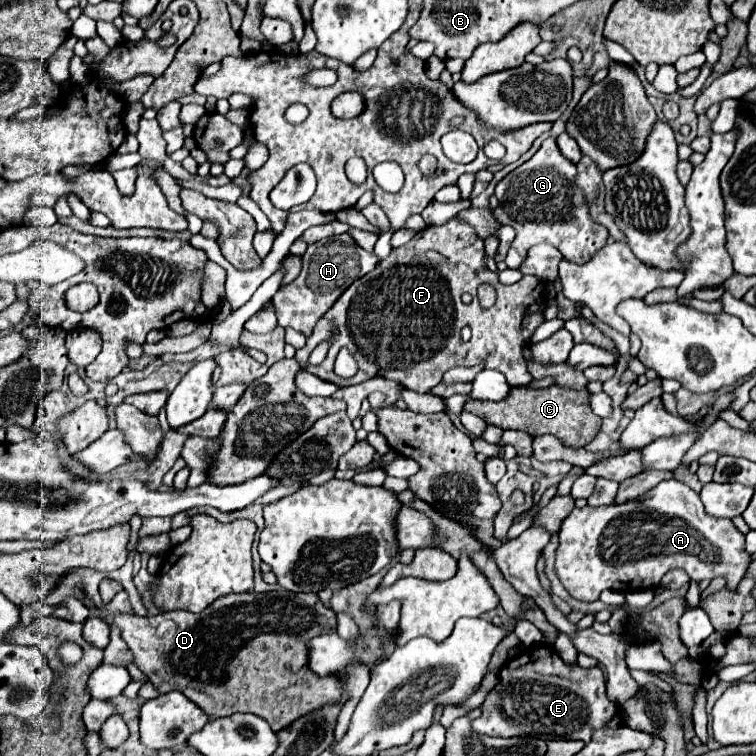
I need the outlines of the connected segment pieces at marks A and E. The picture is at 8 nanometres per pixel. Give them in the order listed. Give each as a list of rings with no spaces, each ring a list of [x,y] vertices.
[[[677,479],[661,481],[655,489],[645,493],[645,497],[627,501],[613,507],[575,507],[571,515],[563,521],[559,533],[559,549],[555,571],[563,587],[579,601],[597,601],[601,591],[611,589],[619,593],[653,589],[669,569],[683,569],[691,579],[715,579],[725,577],[727,587],[735,589],[743,579],[751,557],[745,551],[745,535],[741,535],[729,519],[717,519],[705,513],[699,495]]]
[[[541,645],[535,649],[527,649],[525,653],[507,661],[507,665],[499,673],[497,687],[487,695],[483,703],[483,715],[471,723],[473,731],[479,735],[489,735],[489,737],[543,737],[543,741],[581,739],[589,743],[593,731],[607,727],[611,725],[611,721],[619,719],[617,705],[611,703],[605,695],[605,677],[599,667],[581,669],[579,665],[569,667],[561,661],[561,677],[559,677],[555,675],[555,671],[545,671],[545,669],[551,669],[551,667],[545,667],[545,663],[555,663],[555,661],[547,661],[551,657],[559,657],[559,655],[553,653],[551,647]]]

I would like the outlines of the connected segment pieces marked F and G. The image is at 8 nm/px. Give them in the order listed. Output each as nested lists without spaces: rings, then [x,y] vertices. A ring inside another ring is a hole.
[[[457,217],[443,225],[421,229],[409,243],[393,249],[371,273],[353,281],[317,323],[305,347],[297,349],[295,359],[303,363],[311,375],[339,387],[347,385],[343,377],[333,373],[333,363],[343,347],[353,353],[359,365],[353,385],[371,377],[385,377],[411,391],[425,393],[431,391],[441,381],[443,373],[455,365],[497,369],[505,375],[511,387],[529,385],[533,377],[527,371],[521,351],[531,343],[535,327],[543,323],[543,281],[525,275],[515,285],[501,285],[495,273],[481,267],[483,255],[483,241],[475,235],[471,225]],[[427,251],[437,251],[443,261],[429,261]],[[483,283],[493,285],[497,291],[495,305],[485,311],[477,301],[477,287]],[[463,293],[473,295],[471,305],[463,305]],[[465,325],[473,331],[469,343],[461,343],[459,339],[459,331]],[[331,329],[335,331],[333,339]],[[321,341],[329,341],[327,357],[319,365],[309,365],[307,359]]]
[[[549,137],[527,163],[497,183],[495,195],[499,205],[495,209],[495,217],[503,225],[511,225],[515,229],[515,239],[505,257],[509,269],[519,269],[527,251],[539,243],[557,247],[563,259],[579,265],[591,259],[595,251],[607,243],[609,233],[603,225],[591,219],[587,199],[575,183],[575,177],[577,167],[559,153],[557,137]]]

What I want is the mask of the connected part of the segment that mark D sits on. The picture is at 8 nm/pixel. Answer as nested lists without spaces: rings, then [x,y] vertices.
[[[273,591],[273,593],[261,593],[261,595],[255,595],[255,593],[231,593],[231,595],[225,595],[225,597],[219,597],[211,607],[207,607],[203,613],[191,613],[191,611],[181,611],[181,609],[175,609],[175,611],[165,611],[161,615],[155,615],[155,617],[139,617],[139,615],[119,615],[113,619],[113,623],[119,627],[121,631],[121,637],[125,639],[127,647],[133,651],[135,655],[135,665],[147,675],[147,679],[153,683],[153,687],[165,695],[169,691],[185,691],[187,699],[191,699],[195,705],[199,705],[209,717],[229,717],[229,715],[235,715],[235,713],[253,713],[253,715],[259,715],[263,717],[273,731],[281,731],[283,727],[291,725],[291,721],[295,721],[297,717],[301,715],[307,715],[309,711],[313,709],[319,709],[323,707],[325,703],[337,703],[339,697],[341,697],[341,681],[337,677],[317,677],[309,667],[307,667],[307,647],[305,647],[305,641],[317,637],[319,633],[325,633],[329,629],[335,629],[337,627],[337,619],[335,619],[335,611],[333,609],[327,609],[319,597],[315,593],[289,593],[289,591]]]

